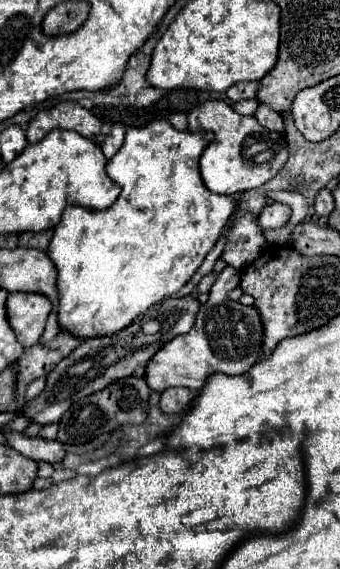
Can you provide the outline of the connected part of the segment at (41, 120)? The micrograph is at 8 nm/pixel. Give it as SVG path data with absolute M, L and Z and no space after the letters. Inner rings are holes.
M60 102L50 110L42 110L26 128L26 138L30 144L40 142L50 130L74 130L84 138L94 140L100 134L100 120L86 108L76 102Z

